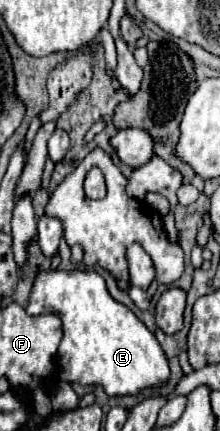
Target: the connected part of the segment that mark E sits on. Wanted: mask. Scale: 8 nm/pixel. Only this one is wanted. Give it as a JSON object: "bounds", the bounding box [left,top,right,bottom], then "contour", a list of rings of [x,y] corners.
{"bounds":[25,272,171,396],"contour":[[[39,272],[33,284],[29,306],[25,308],[29,316],[39,314],[57,314],[63,320],[63,340],[61,350],[57,352],[57,366],[61,380],[79,382],[83,386],[99,384],[107,392],[107,396],[137,396],[147,388],[161,388],[167,384],[171,370],[165,352],[161,350],[153,332],[145,328],[145,324],[123,304],[113,300],[107,292],[105,280],[97,272]]]}

